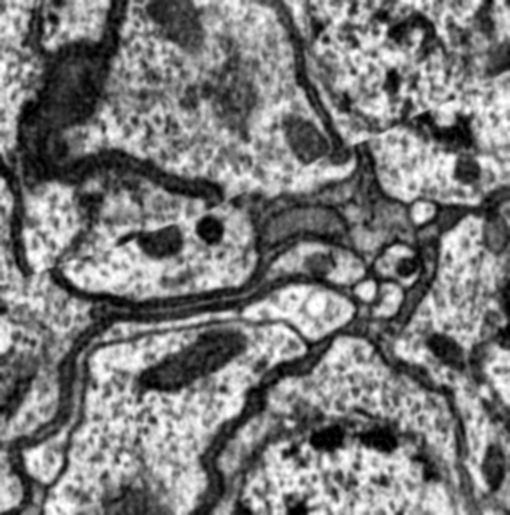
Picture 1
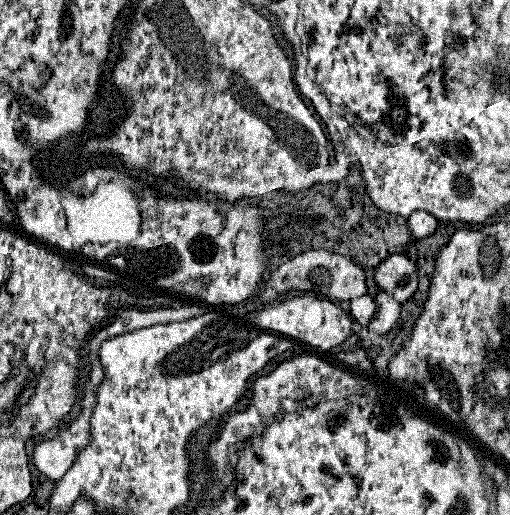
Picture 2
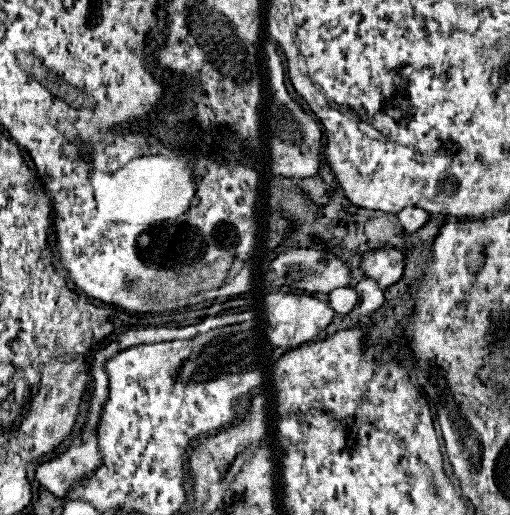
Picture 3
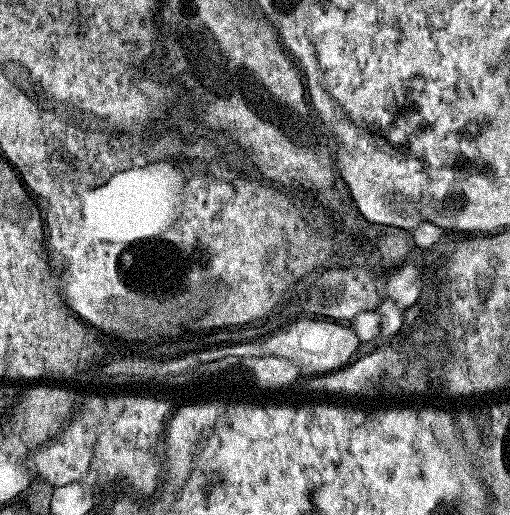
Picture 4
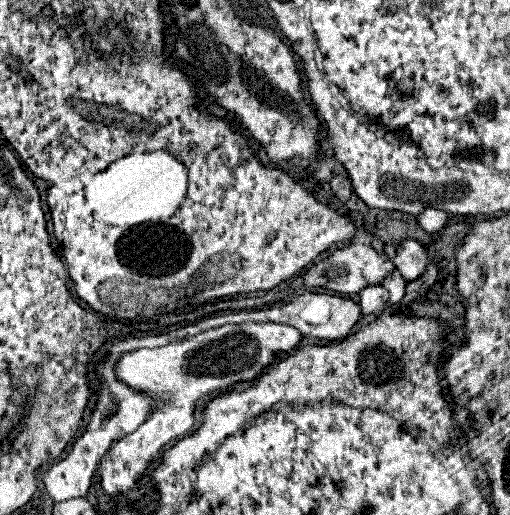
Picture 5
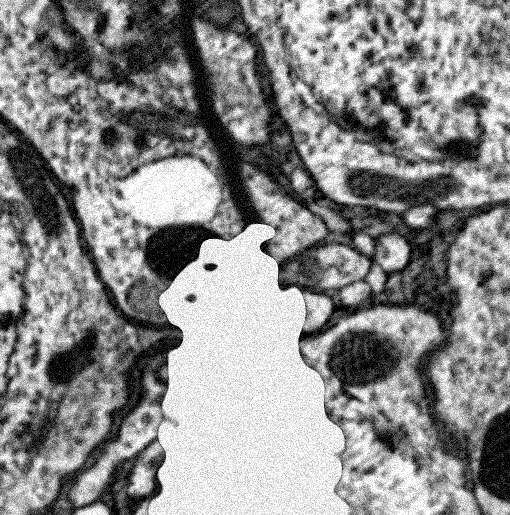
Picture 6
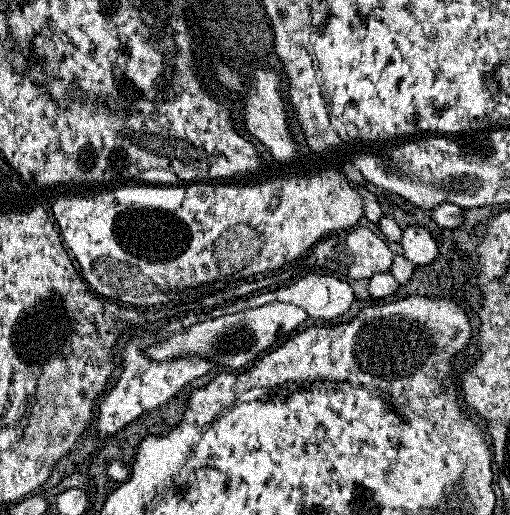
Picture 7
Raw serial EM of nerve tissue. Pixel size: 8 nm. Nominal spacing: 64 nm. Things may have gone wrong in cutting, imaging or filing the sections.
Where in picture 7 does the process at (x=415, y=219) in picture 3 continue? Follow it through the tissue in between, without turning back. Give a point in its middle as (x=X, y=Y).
(x=449, y=217)

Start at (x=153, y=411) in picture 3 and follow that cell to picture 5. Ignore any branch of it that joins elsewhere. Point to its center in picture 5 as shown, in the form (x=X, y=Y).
(x=180, y=375)

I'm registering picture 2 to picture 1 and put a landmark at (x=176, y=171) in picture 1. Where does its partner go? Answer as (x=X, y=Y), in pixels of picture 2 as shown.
(x=168, y=188)

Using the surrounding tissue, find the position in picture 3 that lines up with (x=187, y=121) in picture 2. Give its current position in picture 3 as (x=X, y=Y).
(x=222, y=104)

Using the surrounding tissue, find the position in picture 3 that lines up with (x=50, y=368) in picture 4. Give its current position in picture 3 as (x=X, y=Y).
(x=62, y=350)

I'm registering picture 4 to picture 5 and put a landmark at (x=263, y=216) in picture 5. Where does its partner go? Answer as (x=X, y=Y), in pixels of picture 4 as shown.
(x=263, y=232)

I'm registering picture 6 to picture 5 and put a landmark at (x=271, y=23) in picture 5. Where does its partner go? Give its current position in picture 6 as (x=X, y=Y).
(x=241, y=20)

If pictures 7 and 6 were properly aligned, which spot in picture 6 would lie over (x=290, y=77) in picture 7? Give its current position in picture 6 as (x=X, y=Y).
(x=254, y=47)

